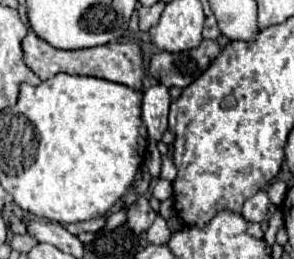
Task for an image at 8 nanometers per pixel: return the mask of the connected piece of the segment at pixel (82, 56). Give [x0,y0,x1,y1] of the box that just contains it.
[23,33,145,91]

